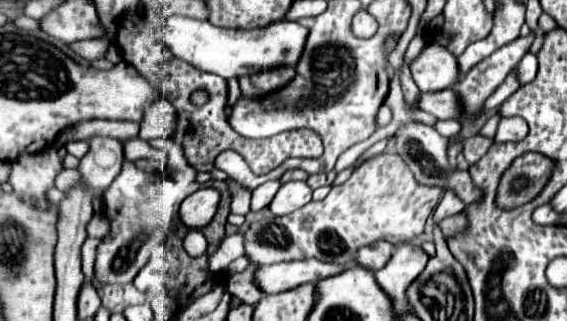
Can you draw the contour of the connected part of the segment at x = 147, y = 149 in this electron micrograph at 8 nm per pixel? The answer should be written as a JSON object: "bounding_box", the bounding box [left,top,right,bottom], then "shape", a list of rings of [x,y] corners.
{"bounding_box":[125,138,167,170],"shape":[[[131,138],[125,142],[125,158],[131,162],[135,162],[139,158],[153,158],[161,164],[161,170],[167,168],[167,154],[163,150],[157,150],[151,144],[143,142],[141,138]]]}

